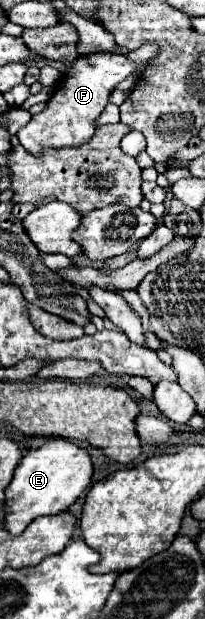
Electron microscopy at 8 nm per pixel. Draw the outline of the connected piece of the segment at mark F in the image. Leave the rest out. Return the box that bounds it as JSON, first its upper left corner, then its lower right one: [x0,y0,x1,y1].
[17,52,149,156]

